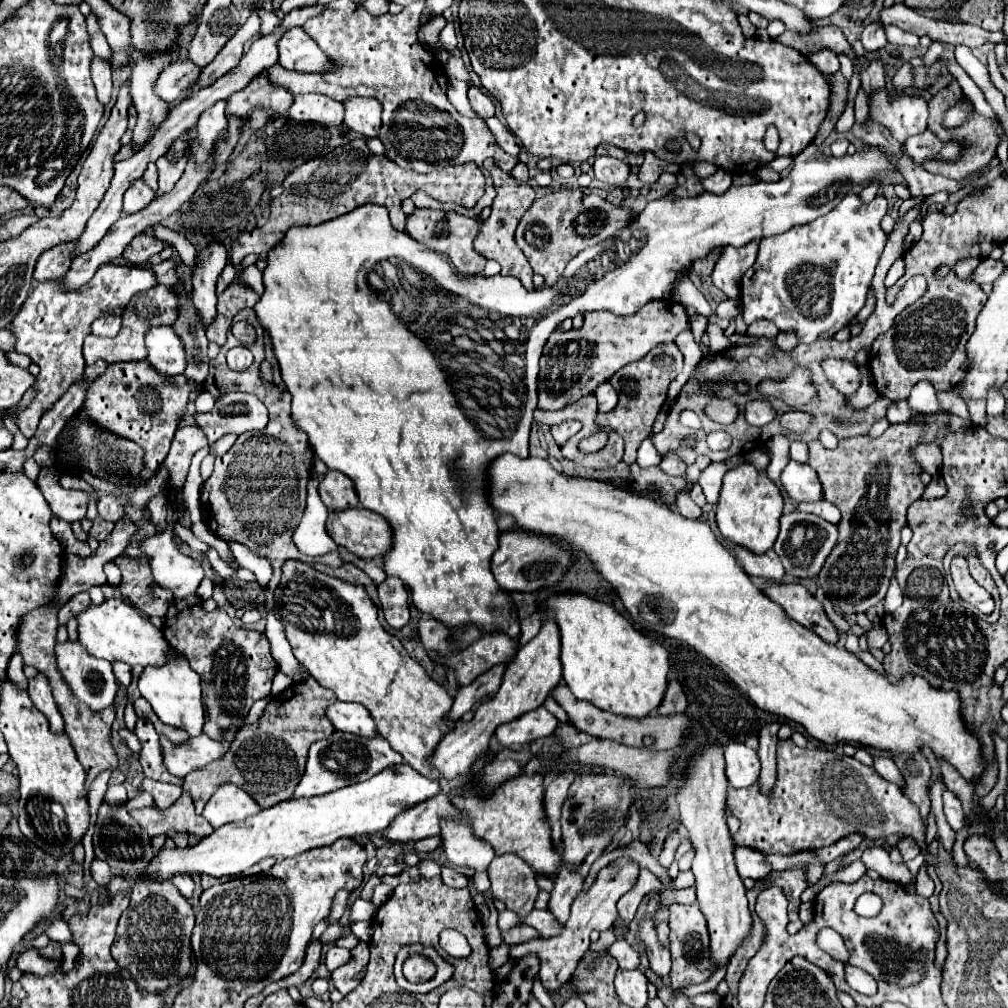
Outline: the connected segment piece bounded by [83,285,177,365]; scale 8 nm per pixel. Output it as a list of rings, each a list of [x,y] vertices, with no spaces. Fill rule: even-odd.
[[[155,285],[131,299],[131,303],[123,311],[123,327],[117,337],[113,339],[97,339],[97,337],[87,337],[83,345],[83,355],[85,363],[93,365],[97,359],[105,359],[107,363],[117,363],[117,361],[143,361],[147,357],[145,341],[143,335],[149,327],[153,325],[171,325],[177,319],[177,299],[171,295],[171,291],[165,285]]]

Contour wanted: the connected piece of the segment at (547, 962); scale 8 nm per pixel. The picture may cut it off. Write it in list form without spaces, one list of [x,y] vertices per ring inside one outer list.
[[[621,857],[615,861],[613,867],[605,867],[601,869],[601,873],[597,875],[597,881],[593,883],[593,887],[589,891],[579,893],[579,897],[575,899],[575,903],[571,905],[571,917],[565,923],[565,929],[561,935],[551,937],[551,939],[533,939],[529,943],[521,943],[519,945],[519,955],[529,955],[529,953],[537,953],[539,955],[539,963],[541,963],[541,972],[538,973],[543,987],[547,991],[559,991],[569,977],[573,975],[577,961],[581,959],[581,955],[589,949],[589,935],[593,929],[597,931],[605,931],[613,925],[615,917],[617,917],[617,909],[615,903],[619,901],[619,897],[623,893],[627,893],[639,875],[639,865],[629,859],[629,857]]]

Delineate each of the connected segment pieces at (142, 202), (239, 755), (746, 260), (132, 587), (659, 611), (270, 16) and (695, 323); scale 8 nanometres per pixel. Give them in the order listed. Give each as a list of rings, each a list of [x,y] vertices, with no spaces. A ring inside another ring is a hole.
[[[137,179],[135,185],[131,185],[123,195],[123,213],[131,215],[135,211],[141,211],[147,207],[147,203],[151,203],[151,199],[155,199],[155,193],[141,179]]]
[[[315,679],[311,687],[305,683],[291,685],[287,691],[277,695],[271,705],[267,705],[263,717],[257,723],[243,725],[237,731],[227,755],[209,763],[207,767],[189,773],[183,779],[183,793],[189,793],[195,805],[195,811],[203,811],[205,803],[217,791],[219,785],[233,783],[243,787],[261,809],[267,809],[279,801],[293,799],[295,787],[303,777],[303,767],[307,763],[307,751],[311,743],[329,737],[335,729],[325,717],[325,709],[335,701],[335,693],[327,691]]]
[[[755,241],[747,243],[747,247],[723,247],[711,273],[713,285],[719,287],[729,299],[739,301],[739,279],[743,277],[743,271],[747,271],[753,265],[755,255]]]
[[[117,559],[115,563],[123,573],[119,585],[121,593],[147,617],[163,619],[163,615],[167,615],[167,607],[171,607],[173,603],[173,595],[171,591],[153,583],[149,565],[133,559]]]
[[[503,453],[495,457],[485,475],[485,493],[497,515],[511,515],[517,529],[553,537],[559,543],[567,543],[585,553],[603,579],[617,591],[635,623],[643,629],[685,641],[715,667],[723,669],[759,709],[803,725],[809,735],[823,743],[859,743],[889,749],[893,753],[911,753],[927,745],[937,757],[947,759],[959,769],[965,779],[983,773],[985,765],[981,761],[979,741],[965,729],[957,691],[937,691],[925,679],[911,675],[893,683],[869,669],[847,649],[829,645],[813,631],[791,621],[775,601],[753,585],[731,551],[717,541],[707,523],[687,519],[667,505],[627,493],[607,481],[565,477],[541,457],[519,459],[517,455]]]
[[[261,11],[261,35],[265,37],[265,35],[271,35],[271,33],[275,33],[275,31],[279,31],[281,29],[281,19],[275,15],[275,13],[269,13],[269,11]]]
[[[701,313],[691,315],[691,331],[693,331],[693,335],[695,335],[695,341],[697,341],[697,343],[701,343],[701,333],[705,331],[707,323],[709,323],[709,321],[705,319],[705,315],[701,315]]]

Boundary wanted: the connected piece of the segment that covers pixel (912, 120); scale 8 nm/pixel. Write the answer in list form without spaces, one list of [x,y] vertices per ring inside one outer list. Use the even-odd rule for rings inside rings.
[[[883,87],[871,93],[869,113],[873,121],[885,125],[893,137],[903,143],[907,137],[927,129],[929,107],[919,93],[905,93]]]

